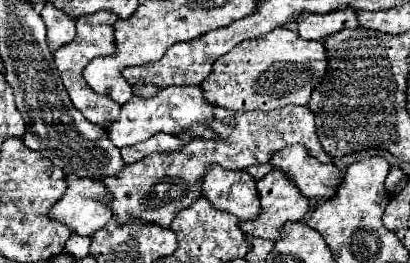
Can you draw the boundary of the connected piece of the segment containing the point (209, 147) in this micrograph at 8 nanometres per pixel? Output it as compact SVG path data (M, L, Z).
M284 106L272 110L270 114L262 114L260 110L242 112L236 114L234 126L222 126L220 122L214 120L210 122L210 126L220 136L220 140L194 138L194 142L184 144L176 152L154 152L142 158L142 162L124 166L124 170L120 170L116 176L102 178L106 190L112 196L108 204L112 218L118 224L138 220L158 224L162 228L170 226L172 218L180 210L188 208L194 200L200 198L202 174L210 164L220 164L226 170L246 170L248 166L268 162L274 150L282 150L292 144L304 144L310 150L310 154L314 154L314 158L322 162L332 160L330 156L326 156L316 138L314 114L310 114L306 106Z

